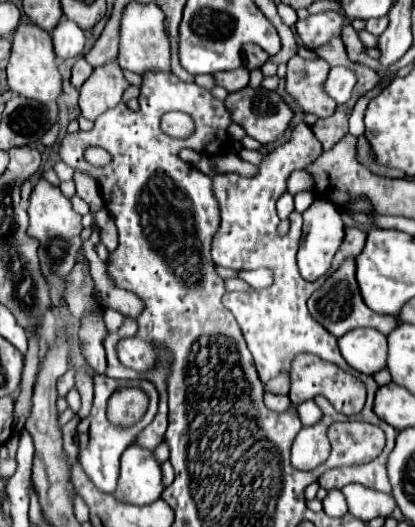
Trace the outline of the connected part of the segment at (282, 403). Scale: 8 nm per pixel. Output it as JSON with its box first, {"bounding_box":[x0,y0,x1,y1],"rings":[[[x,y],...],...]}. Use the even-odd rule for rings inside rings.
{"bounding_box":[265,391,289,411],"rings":[[[265,391],[265,405],[273,411],[285,411],[289,407],[289,397],[287,395],[275,395]]]}

